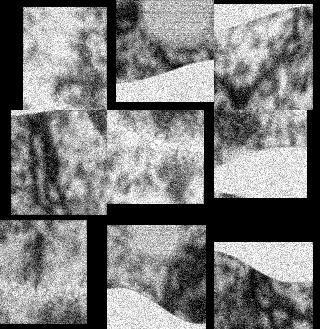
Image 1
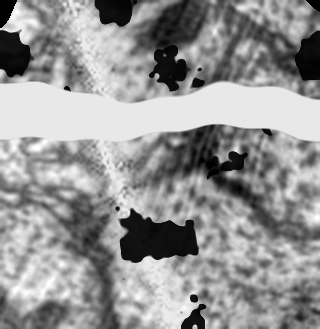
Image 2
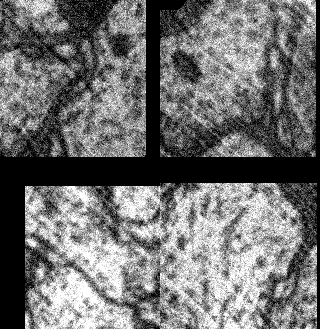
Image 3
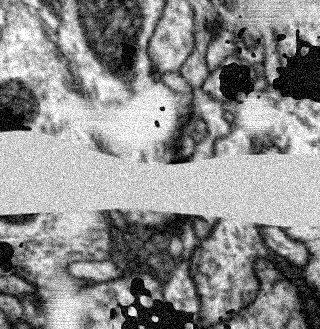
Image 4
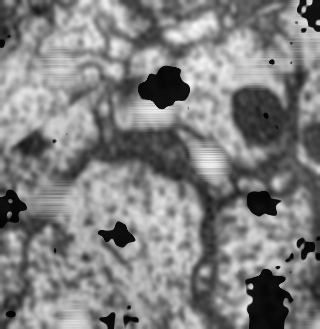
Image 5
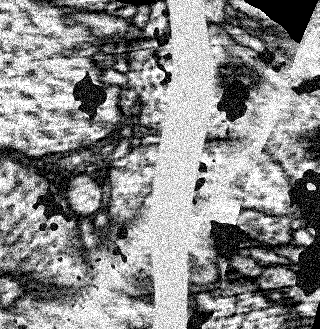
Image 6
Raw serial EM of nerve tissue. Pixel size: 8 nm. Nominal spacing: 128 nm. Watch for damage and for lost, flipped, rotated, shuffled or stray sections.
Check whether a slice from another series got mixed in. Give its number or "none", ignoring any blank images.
none

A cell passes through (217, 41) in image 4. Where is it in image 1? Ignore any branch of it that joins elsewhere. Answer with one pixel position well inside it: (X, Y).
(278, 315)

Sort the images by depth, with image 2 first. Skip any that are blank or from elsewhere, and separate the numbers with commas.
2, 5, 3, 1, 6, 4

